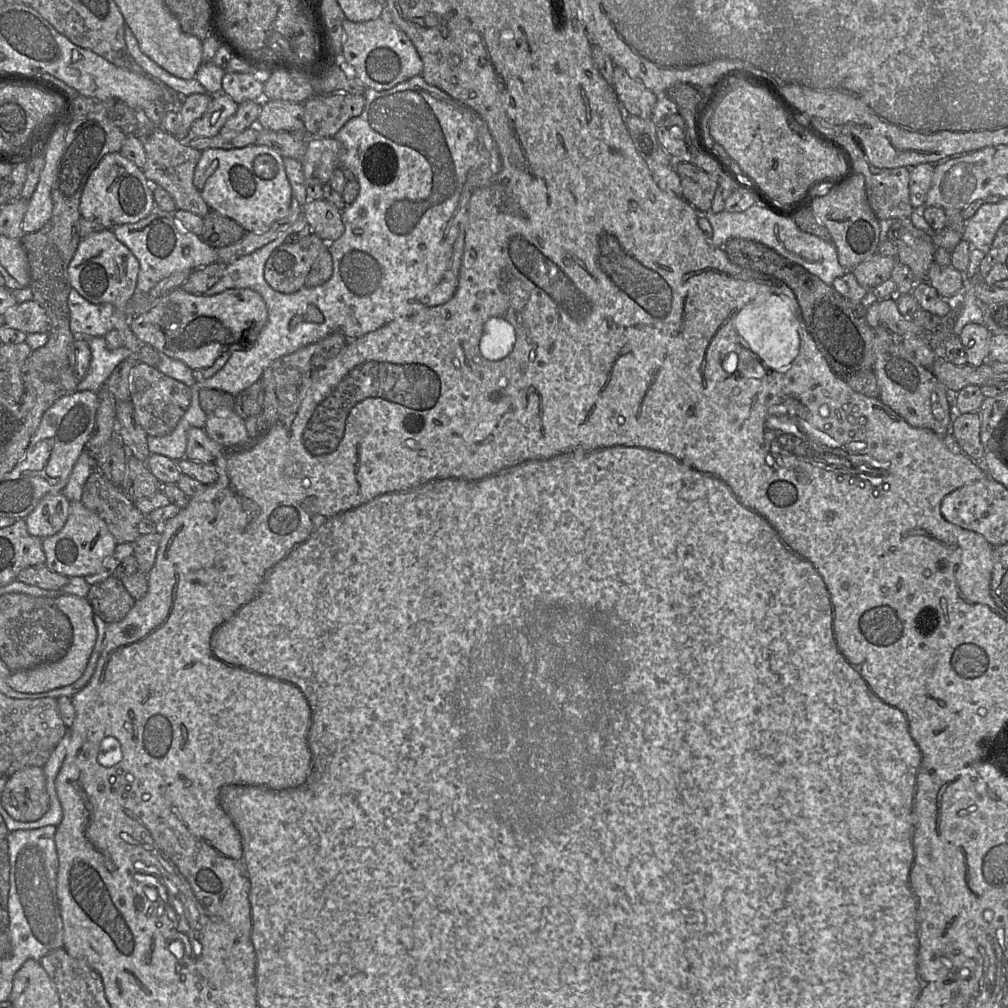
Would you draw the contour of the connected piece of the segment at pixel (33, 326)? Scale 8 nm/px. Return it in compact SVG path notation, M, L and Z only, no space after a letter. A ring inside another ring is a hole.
M34 300L16 304L3 315L4 324L26 334L47 333L49 318L45 310Z

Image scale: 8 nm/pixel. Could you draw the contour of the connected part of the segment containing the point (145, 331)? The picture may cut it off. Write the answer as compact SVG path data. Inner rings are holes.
M182 287L161 297L145 314L131 320L130 329L143 345L153 347L160 354L185 363L193 371L211 367L225 352L250 349L268 319L268 310L262 296L248 288L227 289L214 296L194 295Z

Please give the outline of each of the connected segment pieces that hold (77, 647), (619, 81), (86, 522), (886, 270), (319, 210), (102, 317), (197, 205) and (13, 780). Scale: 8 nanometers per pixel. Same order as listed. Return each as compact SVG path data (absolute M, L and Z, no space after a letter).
M60 594L53 597L57 608L63 612L71 622L73 629L72 644L66 655L56 662L45 663L37 667L12 672L7 679L8 685L21 693L41 693L64 686L77 681L85 671L88 660L97 640L97 628L93 620L93 609L86 597L73 594Z
M614 66L612 87L625 115L651 117L658 95L641 81L630 77L623 68Z
M81 501L70 502L69 516L64 527L58 533L42 539L46 556L45 566L68 578L85 577L99 572L114 552L116 545L105 521L87 509Z
M875 253L855 266L851 272L860 285L870 290L891 278L895 262L896 257Z
M326 200L308 201L304 217L314 233L326 243L334 242L344 232L341 210Z
M75 289L68 296L70 330L76 336L105 337L114 329L111 317L115 307L109 303L93 304L83 298Z
M162 127L153 129L148 137L140 140L146 153L146 163L142 172L149 183L167 191L175 201L177 210L188 211L204 218L210 208L193 185L194 170L200 160L201 151L167 133Z
M26 767L9 776L1 794L1 803L17 821L34 822L42 818L50 808L43 768Z

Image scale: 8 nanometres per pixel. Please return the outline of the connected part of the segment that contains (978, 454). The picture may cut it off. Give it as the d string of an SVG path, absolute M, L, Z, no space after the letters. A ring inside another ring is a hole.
M956 413L952 424L952 434L962 452L974 461L981 461L986 447L980 440L980 416L977 413Z

